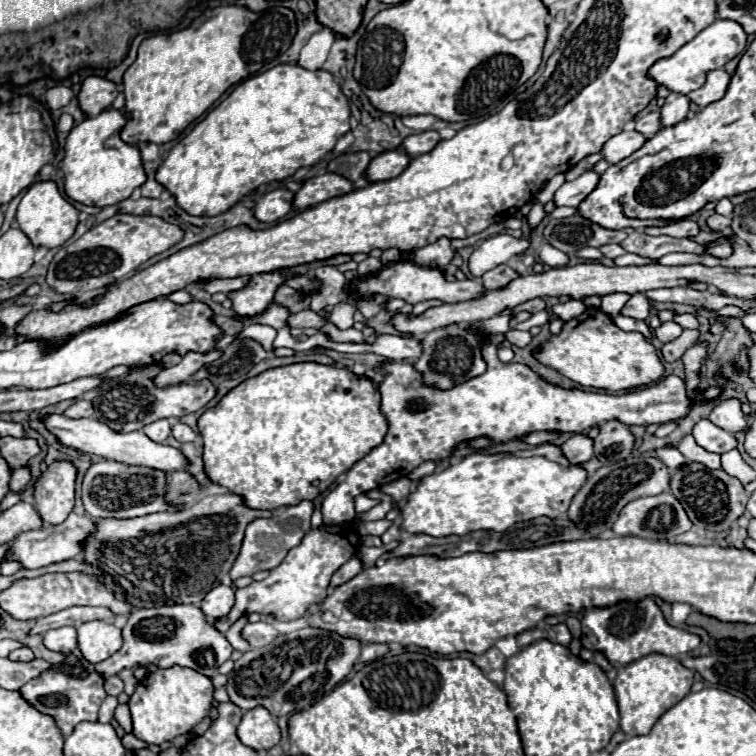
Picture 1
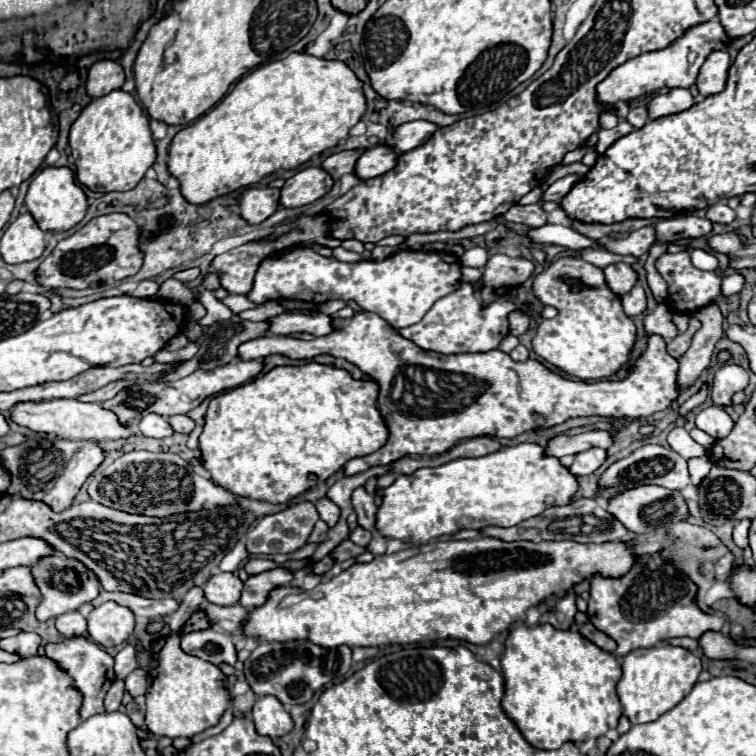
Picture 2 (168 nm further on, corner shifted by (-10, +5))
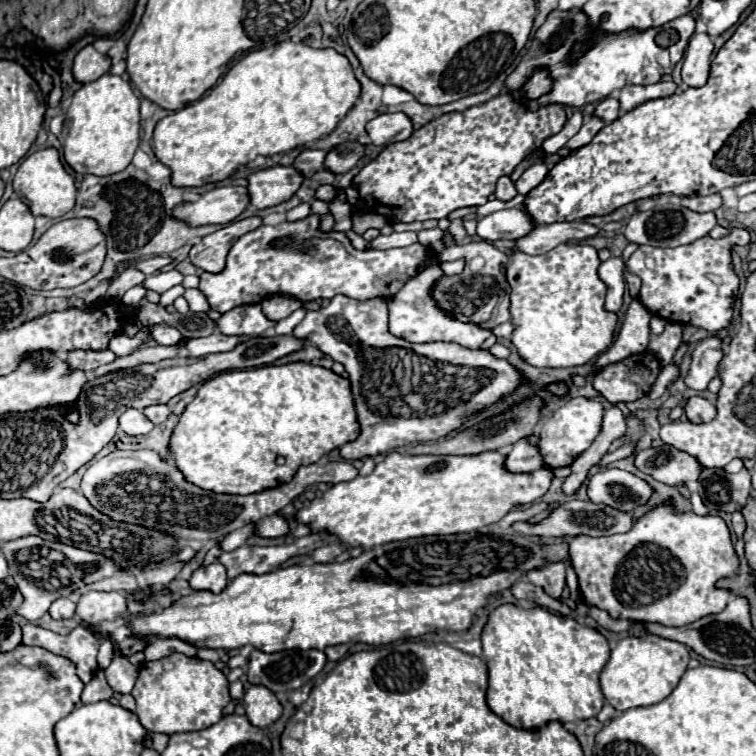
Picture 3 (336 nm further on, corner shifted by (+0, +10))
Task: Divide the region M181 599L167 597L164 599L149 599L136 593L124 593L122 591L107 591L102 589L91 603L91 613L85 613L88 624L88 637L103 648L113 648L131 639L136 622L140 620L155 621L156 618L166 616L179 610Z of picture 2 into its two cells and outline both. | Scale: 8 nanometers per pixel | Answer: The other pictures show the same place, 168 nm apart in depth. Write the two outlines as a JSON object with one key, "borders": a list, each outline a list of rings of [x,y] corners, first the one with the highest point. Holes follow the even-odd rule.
{"borders":[[[[102,589],[100,595],[91,603],[91,606],[98,606],[107,601],[115,601],[119,605],[129,607],[133,614],[136,615],[137,621],[155,621],[156,618],[165,619],[166,616],[178,611],[181,604],[181,599],[178,598],[149,599],[136,593],[111,592]]],[[[107,601],[98,606],[89,607],[91,613],[85,613],[88,624],[88,637],[103,648],[113,648],[122,644],[124,641],[131,639],[134,627],[136,626],[137,618],[129,607],[119,605],[115,601]]]]}

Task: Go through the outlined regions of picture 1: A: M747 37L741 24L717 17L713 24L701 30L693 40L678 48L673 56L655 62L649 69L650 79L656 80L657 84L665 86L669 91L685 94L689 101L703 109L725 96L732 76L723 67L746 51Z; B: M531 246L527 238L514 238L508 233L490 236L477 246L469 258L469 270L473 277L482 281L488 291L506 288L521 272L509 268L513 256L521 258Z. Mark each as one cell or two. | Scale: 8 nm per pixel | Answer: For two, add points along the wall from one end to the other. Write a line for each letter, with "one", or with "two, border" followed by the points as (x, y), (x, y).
A: two, border (723, 69), (714, 68), (705, 76), (705, 81), (700, 87), (693, 89), (686, 95)
B: two, border (508, 263), (500, 263), (490, 268), (480, 279)

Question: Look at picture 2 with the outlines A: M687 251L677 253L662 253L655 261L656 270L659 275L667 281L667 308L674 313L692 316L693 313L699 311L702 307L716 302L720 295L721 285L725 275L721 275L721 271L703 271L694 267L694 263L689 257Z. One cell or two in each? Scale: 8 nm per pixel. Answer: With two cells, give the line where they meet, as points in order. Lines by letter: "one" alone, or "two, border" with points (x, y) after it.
A: one

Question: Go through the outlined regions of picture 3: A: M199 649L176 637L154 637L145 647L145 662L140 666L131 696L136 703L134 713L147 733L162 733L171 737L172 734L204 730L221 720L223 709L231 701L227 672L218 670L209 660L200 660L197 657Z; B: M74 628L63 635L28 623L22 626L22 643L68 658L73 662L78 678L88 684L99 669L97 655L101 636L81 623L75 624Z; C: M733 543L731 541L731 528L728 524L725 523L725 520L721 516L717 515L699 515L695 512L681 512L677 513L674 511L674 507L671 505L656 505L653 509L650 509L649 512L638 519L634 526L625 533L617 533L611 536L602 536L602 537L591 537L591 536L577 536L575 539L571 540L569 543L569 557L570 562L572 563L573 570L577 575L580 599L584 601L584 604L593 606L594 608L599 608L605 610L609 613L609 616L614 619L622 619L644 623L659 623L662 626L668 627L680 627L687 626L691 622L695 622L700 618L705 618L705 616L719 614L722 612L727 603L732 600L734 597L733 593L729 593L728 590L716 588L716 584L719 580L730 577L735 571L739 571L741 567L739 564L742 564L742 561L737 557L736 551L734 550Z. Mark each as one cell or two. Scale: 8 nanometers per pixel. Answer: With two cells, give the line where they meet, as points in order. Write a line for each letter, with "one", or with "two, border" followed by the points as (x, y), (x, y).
A: two, border (196, 657), (174, 652), (160, 658), (145, 661)
B: one
C: one

